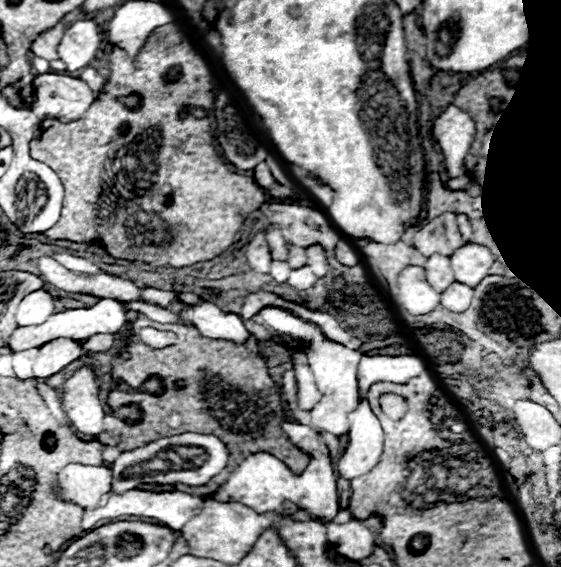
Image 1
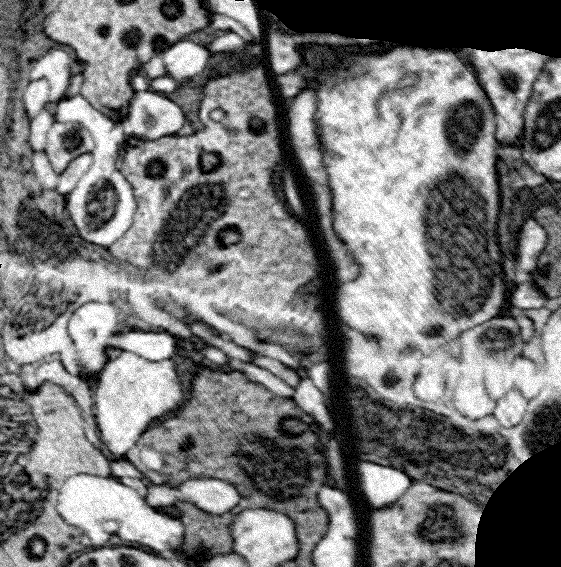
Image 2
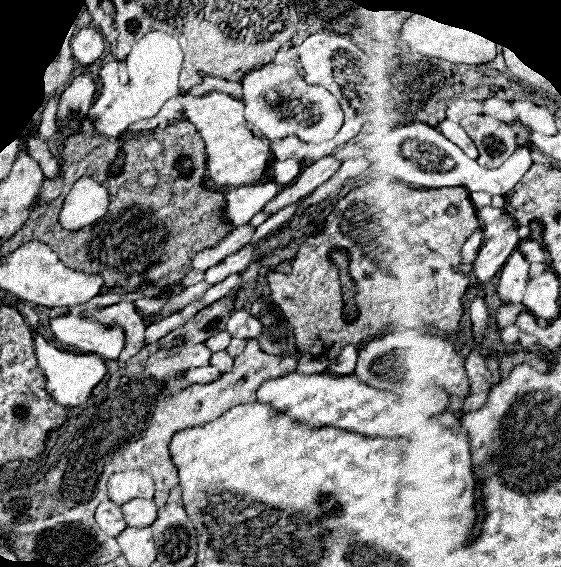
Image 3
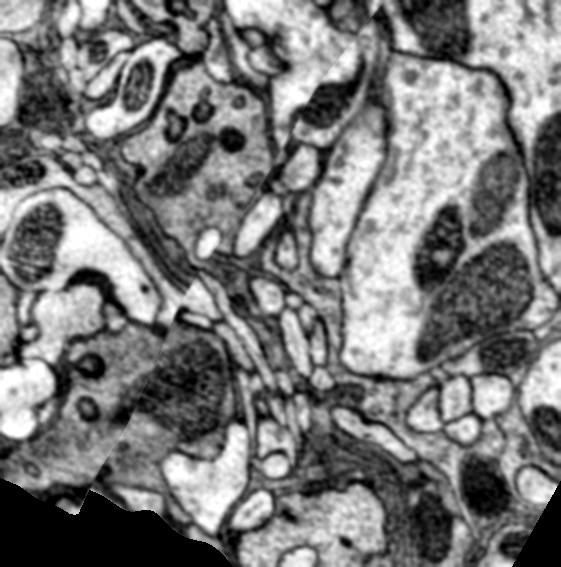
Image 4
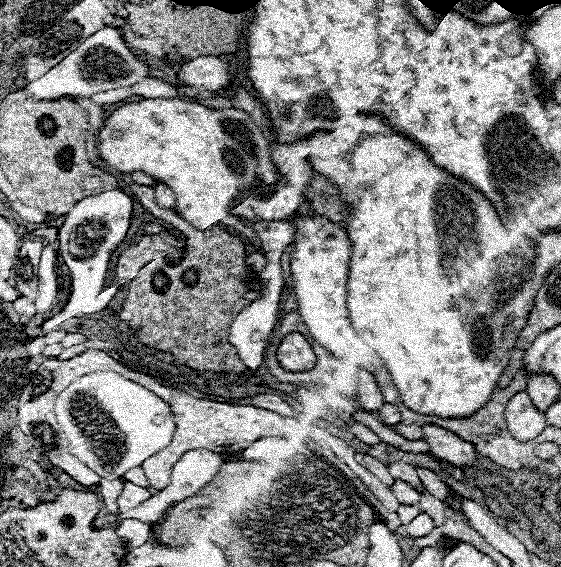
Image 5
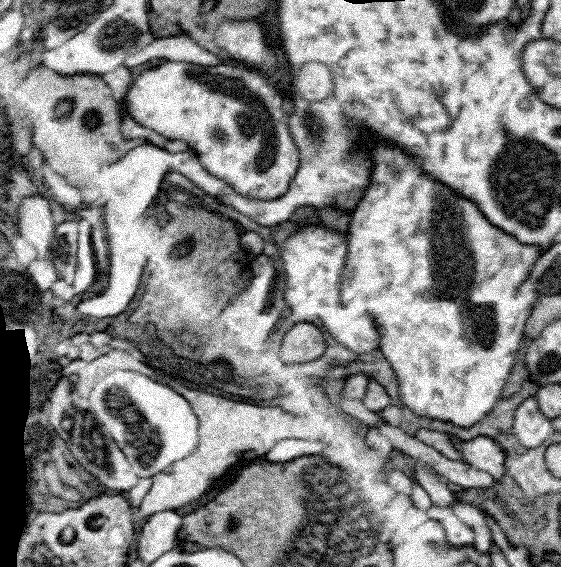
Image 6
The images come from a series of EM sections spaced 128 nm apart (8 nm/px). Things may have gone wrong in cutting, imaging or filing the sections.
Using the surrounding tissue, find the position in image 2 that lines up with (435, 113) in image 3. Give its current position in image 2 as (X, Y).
(59, 209)

